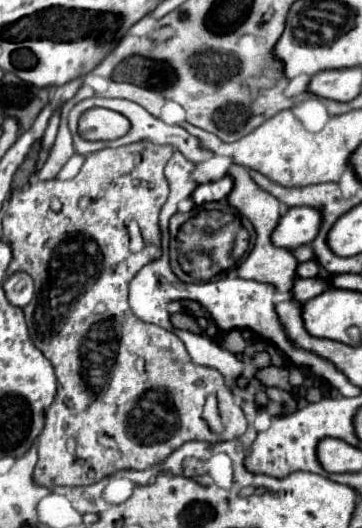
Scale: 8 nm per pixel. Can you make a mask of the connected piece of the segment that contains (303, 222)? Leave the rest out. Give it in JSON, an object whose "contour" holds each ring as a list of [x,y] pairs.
{"contour":[[[299,206],[289,208],[289,212],[279,220],[279,226],[275,228],[273,242],[275,246],[283,246],[289,250],[295,250],[303,244],[311,244],[321,228],[321,210],[311,206]]]}

